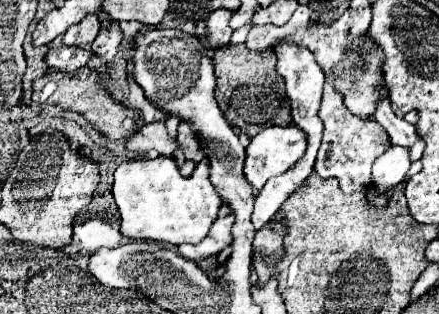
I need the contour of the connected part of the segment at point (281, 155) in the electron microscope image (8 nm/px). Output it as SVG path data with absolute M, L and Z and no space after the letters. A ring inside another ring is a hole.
M295 124L289 126L269 126L265 130L261 130L257 136L253 136L251 144L247 146L247 160L245 160L245 176L251 182L253 188L261 190L263 184L273 178L273 176L281 176L283 172L291 170L293 164L297 164L297 160L305 154L307 150L307 134L297 128Z

